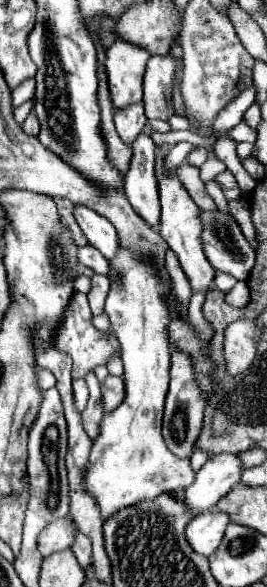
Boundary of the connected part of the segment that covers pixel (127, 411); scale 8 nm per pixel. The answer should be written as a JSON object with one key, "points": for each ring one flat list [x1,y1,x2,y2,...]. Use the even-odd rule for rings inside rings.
{"points":[[126,248,118,250,118,256,110,260,112,272,110,272,110,292,106,298,106,314,110,316,112,330,116,338,120,340,120,358,124,362,124,380,126,380,126,400,106,414,100,422,100,436,92,444,90,462,86,468,86,488,96,496,96,502,100,506,102,518,112,516,114,512,136,504,144,498,156,498,162,492,174,492,174,490,186,490,192,482,196,472,190,466,190,460,178,460,168,448,162,438,162,414,166,394,168,394,168,382,170,382,170,344,168,344,168,306,164,302,164,284,156,272,156,268,150,262,142,262,138,256,128,252]]}

